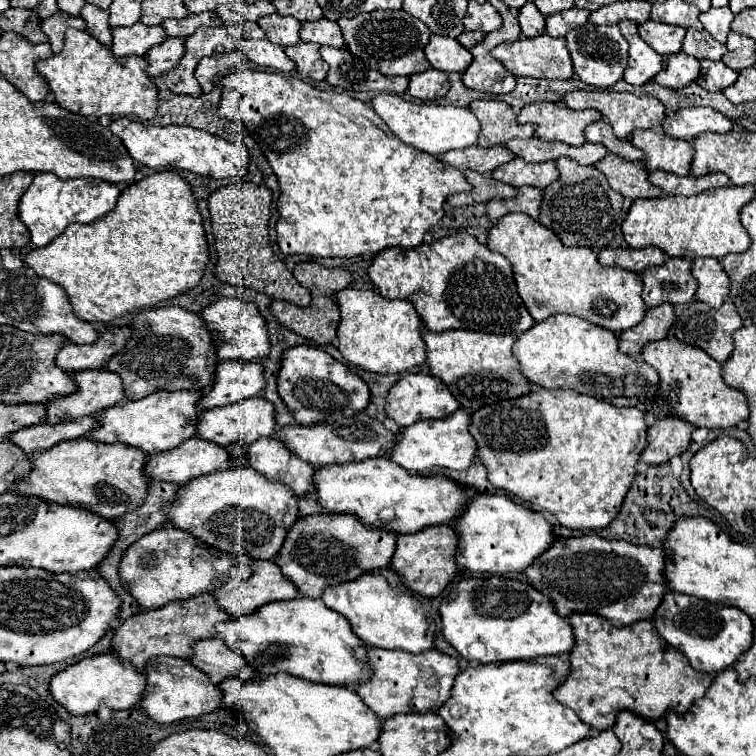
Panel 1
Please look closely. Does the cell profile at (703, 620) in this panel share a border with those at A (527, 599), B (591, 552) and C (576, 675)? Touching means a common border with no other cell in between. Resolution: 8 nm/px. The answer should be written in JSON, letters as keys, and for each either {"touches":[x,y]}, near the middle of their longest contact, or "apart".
{"A":"apart","B":{"touches":[658,604]},"C":{"touches":[678,650]}}

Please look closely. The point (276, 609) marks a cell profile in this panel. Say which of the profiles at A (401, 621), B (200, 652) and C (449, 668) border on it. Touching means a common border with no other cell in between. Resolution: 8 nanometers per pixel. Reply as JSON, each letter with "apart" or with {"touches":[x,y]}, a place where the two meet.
{"A":{"touches":[347,621]},"B":{"touches":[237,653]},"C":{"touches":[369,668]}}

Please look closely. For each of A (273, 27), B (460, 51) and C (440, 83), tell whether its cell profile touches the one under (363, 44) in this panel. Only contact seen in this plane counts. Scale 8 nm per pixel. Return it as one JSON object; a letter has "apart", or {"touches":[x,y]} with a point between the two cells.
{"A":"apart","B":{"touches":[424,52]},"C":{"touches":[420,71]}}

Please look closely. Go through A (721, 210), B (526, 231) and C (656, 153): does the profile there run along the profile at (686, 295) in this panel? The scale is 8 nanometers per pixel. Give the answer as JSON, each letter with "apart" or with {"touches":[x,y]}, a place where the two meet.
{"A":{"touches":[679,257]},"B":{"touches":[641,292]},"C":"apart"}

